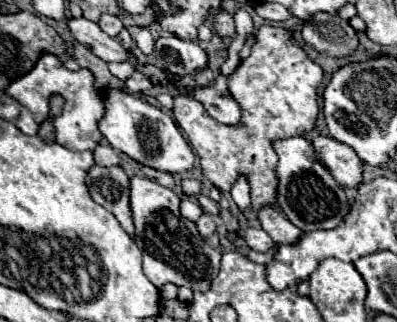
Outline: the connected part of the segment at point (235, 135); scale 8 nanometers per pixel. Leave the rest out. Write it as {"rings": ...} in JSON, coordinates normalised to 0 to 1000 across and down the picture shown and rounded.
{"rings":[[[655,81],[645,93],[635,168],[605,193],[589,230],[574,236],[579,298],[610,329],[610,379],[599,379],[599,391],[559,391],[554,379],[539,379],[494,304],[438,304],[438,366],[494,466],[514,553],[549,590],[579,596],[599,547],[620,547],[630,565],[640,658],[665,640],[695,640],[700,478],[685,447],[700,429],[761,422],[791,398],[801,366],[801,273],[811,248],[811,211],[736,130],[736,93],[705,81]]]}

